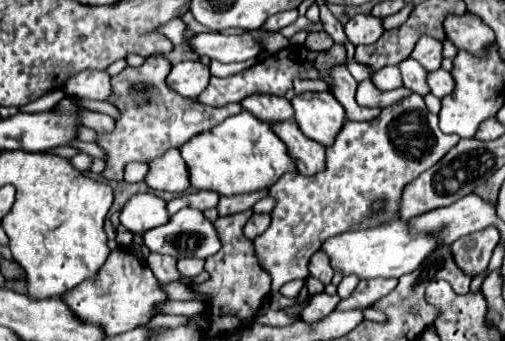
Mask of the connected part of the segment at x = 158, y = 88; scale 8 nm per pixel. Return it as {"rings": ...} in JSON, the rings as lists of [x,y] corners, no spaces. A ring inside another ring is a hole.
{"rings":[[[153,54],[137,68],[127,66],[117,76],[111,78],[111,98],[109,102],[119,108],[121,116],[115,120],[115,128],[109,134],[97,134],[95,144],[105,152],[105,170],[101,172],[107,180],[123,180],[123,168],[129,162],[147,162],[167,148],[179,148],[185,140],[197,136],[199,132],[217,126],[231,114],[239,114],[243,108],[239,104],[225,104],[221,108],[199,104],[195,98],[183,98],[173,88],[167,86],[167,76],[171,72],[171,62]]]}

